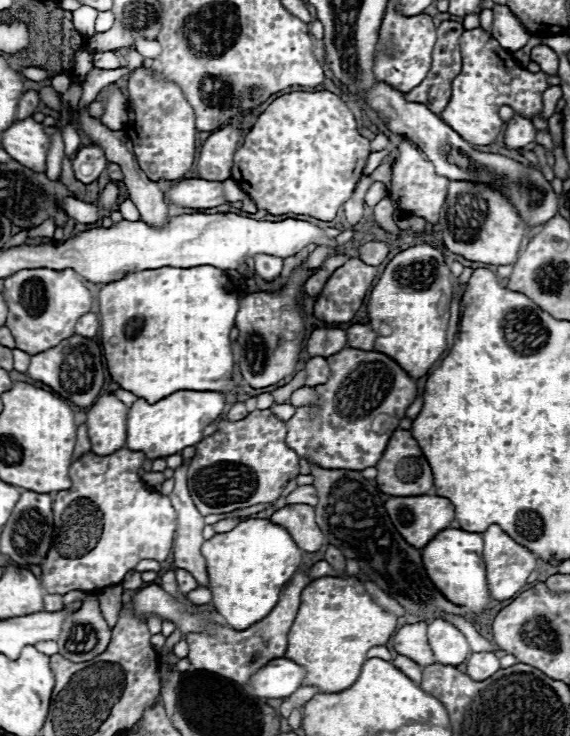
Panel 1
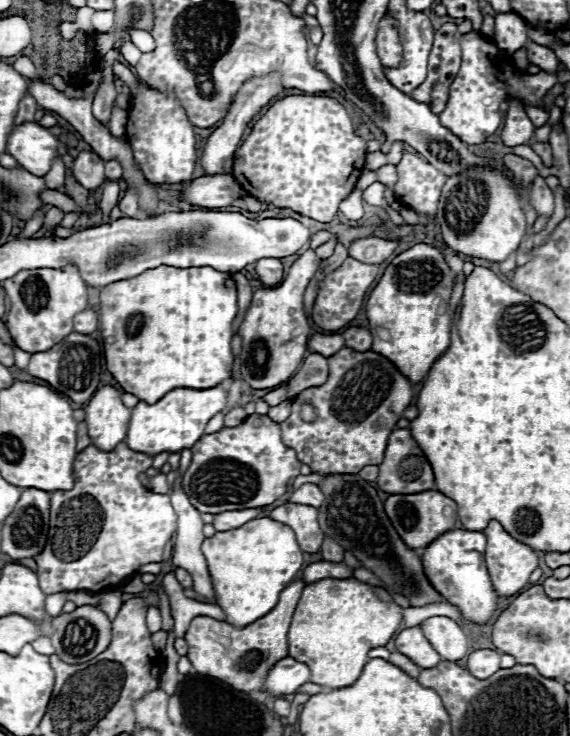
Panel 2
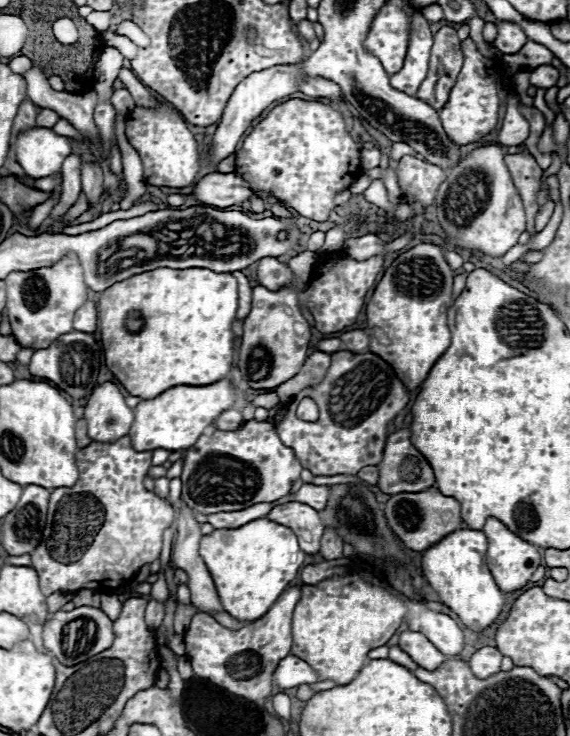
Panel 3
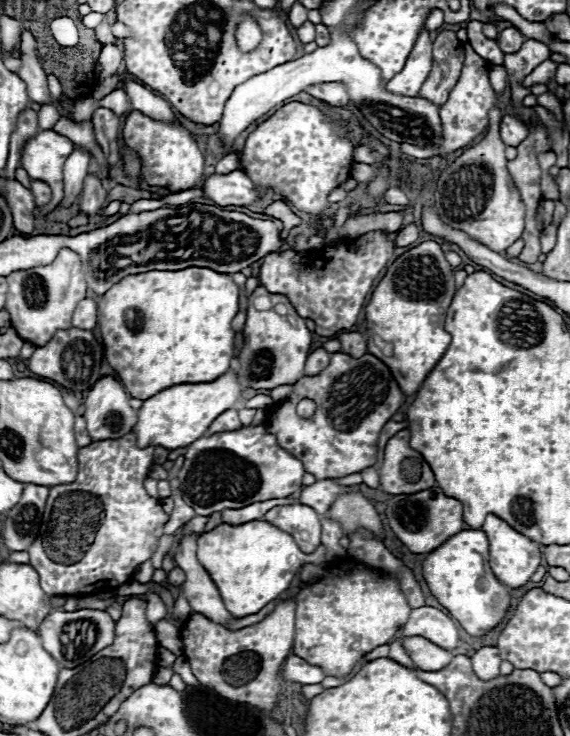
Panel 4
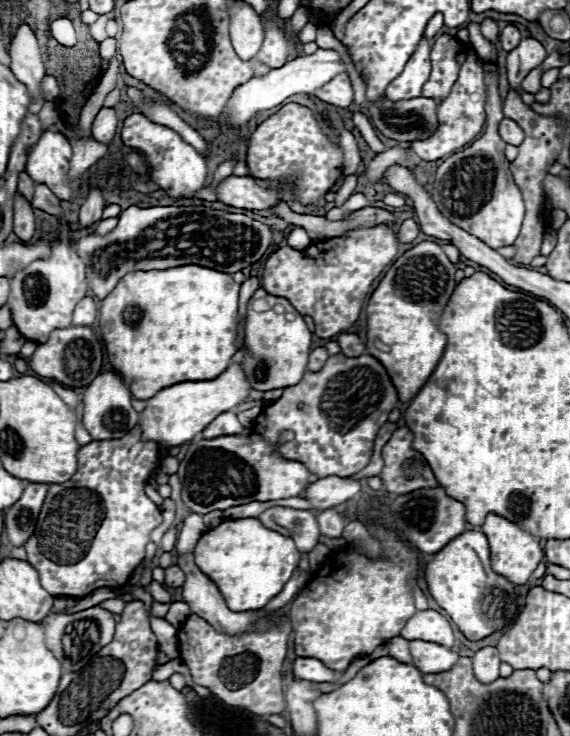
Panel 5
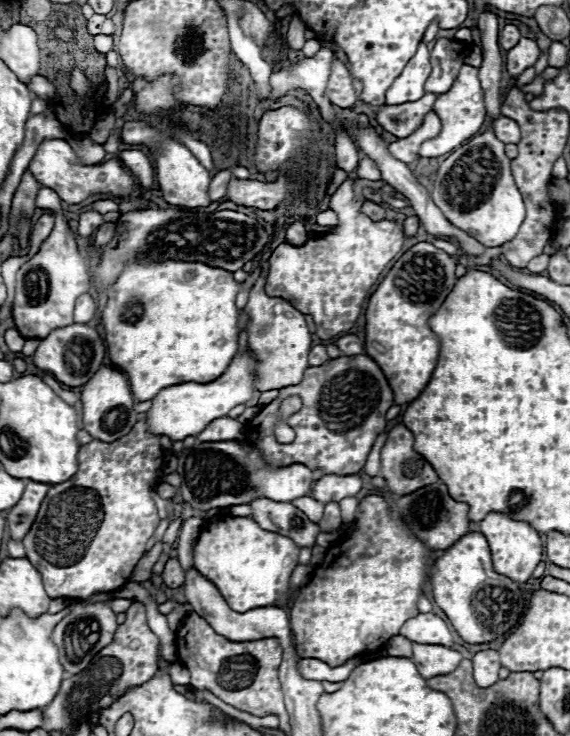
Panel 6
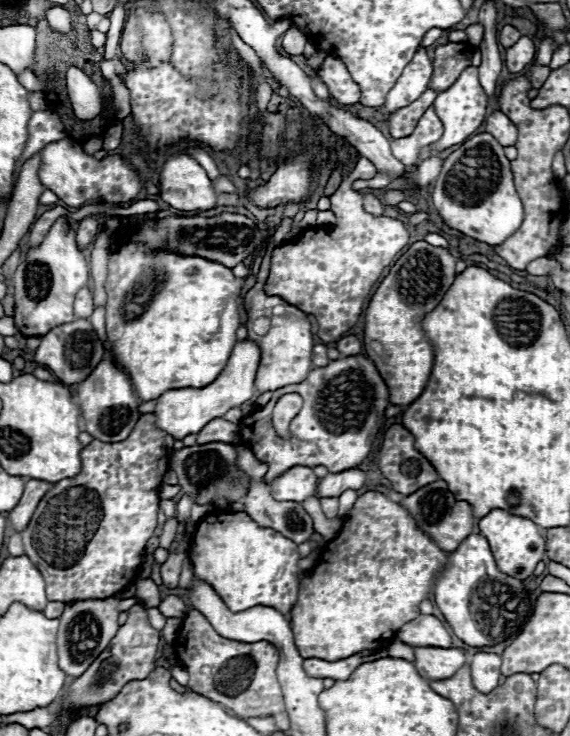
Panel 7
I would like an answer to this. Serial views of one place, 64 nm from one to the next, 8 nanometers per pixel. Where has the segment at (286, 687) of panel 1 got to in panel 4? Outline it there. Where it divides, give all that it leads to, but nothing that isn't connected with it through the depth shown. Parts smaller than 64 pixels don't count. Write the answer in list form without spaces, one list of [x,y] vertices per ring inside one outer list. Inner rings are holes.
[[[288,656],[282,666],[282,678],[298,684],[320,684],[326,678],[326,674],[322,672],[320,666],[308,664],[298,656]]]

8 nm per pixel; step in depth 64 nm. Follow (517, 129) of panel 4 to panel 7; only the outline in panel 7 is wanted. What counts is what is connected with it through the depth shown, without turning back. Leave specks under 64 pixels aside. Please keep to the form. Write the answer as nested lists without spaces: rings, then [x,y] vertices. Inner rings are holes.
[[[494,110],[488,116],[488,120],[486,120],[486,132],[492,134],[502,146],[512,146],[516,142],[516,136],[518,136],[516,126],[500,110]]]

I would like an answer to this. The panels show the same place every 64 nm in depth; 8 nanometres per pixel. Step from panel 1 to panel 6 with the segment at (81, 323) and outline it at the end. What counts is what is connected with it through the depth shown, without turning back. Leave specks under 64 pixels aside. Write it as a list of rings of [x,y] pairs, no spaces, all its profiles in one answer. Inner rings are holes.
[[[84,292],[76,300],[74,322],[90,322],[90,320],[94,320],[94,314],[96,314],[96,302],[94,302],[94,298],[88,292]]]

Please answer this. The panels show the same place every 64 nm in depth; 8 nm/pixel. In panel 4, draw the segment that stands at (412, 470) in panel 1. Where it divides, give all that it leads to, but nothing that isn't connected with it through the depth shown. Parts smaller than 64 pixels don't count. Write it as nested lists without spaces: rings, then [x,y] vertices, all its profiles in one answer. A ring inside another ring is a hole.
[[[404,428],[396,432],[384,450],[384,464],[380,468],[380,484],[388,494],[414,494],[436,486],[434,474],[420,452],[410,448],[410,432]]]

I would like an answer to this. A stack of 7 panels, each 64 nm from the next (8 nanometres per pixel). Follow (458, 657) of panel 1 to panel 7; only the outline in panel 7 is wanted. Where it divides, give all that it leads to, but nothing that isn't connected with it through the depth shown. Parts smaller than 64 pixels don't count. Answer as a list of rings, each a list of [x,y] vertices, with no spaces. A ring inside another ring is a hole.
[[[420,614],[418,618],[404,624],[396,632],[394,638],[398,642],[404,642],[404,644],[414,646],[414,648],[452,646],[452,640],[450,640],[450,634],[448,634],[446,626],[436,616],[428,616],[428,614]]]

